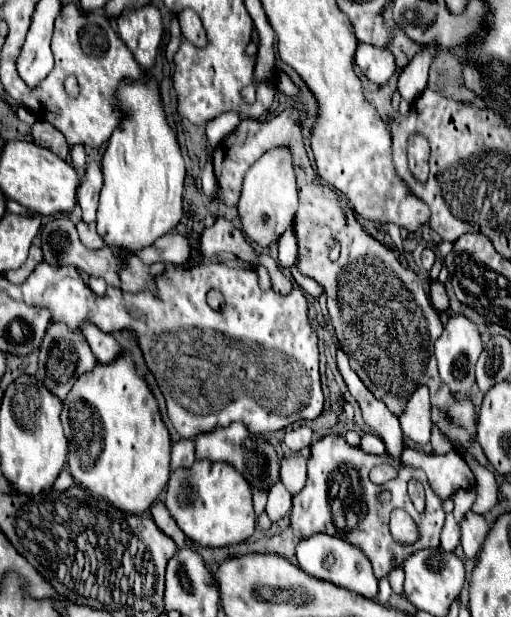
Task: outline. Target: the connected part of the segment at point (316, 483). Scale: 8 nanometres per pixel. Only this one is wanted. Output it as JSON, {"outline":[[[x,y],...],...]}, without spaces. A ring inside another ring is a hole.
{"outline":[[[326,435],[320,441],[312,443],[312,455],[308,459],[308,479],[306,485],[300,493],[292,497],[292,527],[298,533],[300,539],[312,533],[328,533],[334,537],[340,537],[352,545],[356,545],[364,555],[370,559],[374,567],[374,575],[378,579],[386,577],[394,567],[402,567],[404,559],[410,557],[414,551],[428,549],[428,547],[438,547],[440,545],[440,529],[444,523],[444,509],[442,509],[442,499],[434,493],[434,489],[428,485],[428,479],[422,469],[408,467],[402,461],[396,461],[400,473],[396,481],[388,481],[384,485],[374,485],[368,479],[370,469],[376,463],[384,463],[388,457],[384,455],[370,455],[364,453],[360,447],[350,447],[342,435]],[[418,477],[424,485],[426,491],[426,511],[420,515],[410,497],[408,497],[408,479]],[[382,491],[390,491],[392,499],[390,505],[382,505],[378,501],[378,495]],[[392,509],[404,509],[410,513],[410,517],[416,521],[418,531],[420,531],[420,541],[414,545],[400,545],[392,539],[388,531],[388,517]]]}

